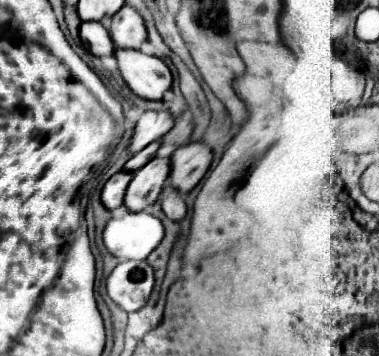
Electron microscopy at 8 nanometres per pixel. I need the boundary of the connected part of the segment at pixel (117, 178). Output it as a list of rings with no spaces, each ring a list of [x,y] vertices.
[[[118,172],[118,174],[114,174],[114,176],[104,184],[100,198],[102,198],[102,204],[104,204],[108,210],[114,210],[114,208],[122,206],[124,190],[126,190],[130,178],[132,178],[132,174],[128,174],[128,172]]]

